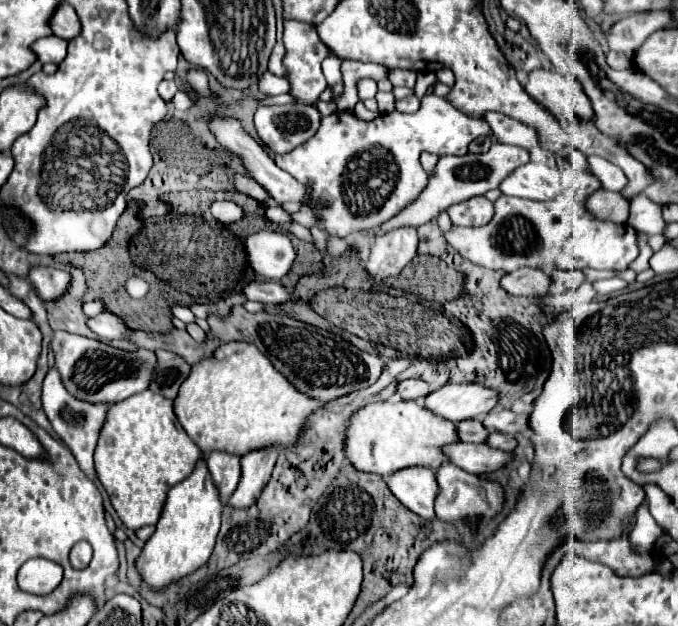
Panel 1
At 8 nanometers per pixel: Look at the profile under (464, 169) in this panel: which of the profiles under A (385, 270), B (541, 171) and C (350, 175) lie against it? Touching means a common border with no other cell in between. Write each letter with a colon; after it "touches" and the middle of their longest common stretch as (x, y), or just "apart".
A: touches (395, 229)
B: touches (512, 172)
C: touches (407, 205)

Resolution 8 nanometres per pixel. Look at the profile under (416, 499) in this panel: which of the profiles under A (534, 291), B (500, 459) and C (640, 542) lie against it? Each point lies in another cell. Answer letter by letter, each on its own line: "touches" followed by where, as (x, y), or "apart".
A: apart
B: apart
C: apart

